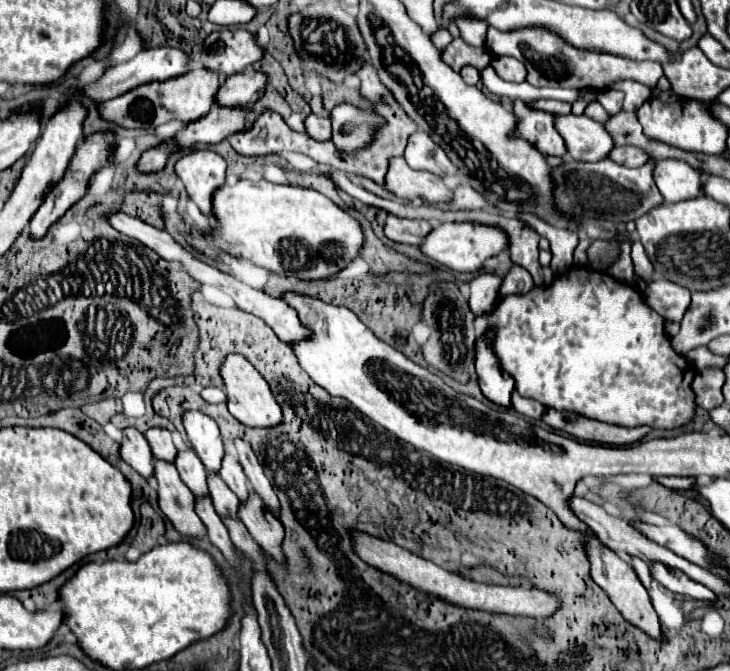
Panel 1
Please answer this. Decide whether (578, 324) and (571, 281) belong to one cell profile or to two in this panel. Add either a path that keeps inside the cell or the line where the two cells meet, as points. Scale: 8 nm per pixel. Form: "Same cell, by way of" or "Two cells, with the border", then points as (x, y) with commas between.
Same cell, by way of (570, 303)

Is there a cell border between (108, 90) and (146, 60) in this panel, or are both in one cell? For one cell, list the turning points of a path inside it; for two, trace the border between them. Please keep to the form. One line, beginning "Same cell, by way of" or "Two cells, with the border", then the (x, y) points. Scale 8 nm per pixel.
Same cell, by way of (104, 87)

